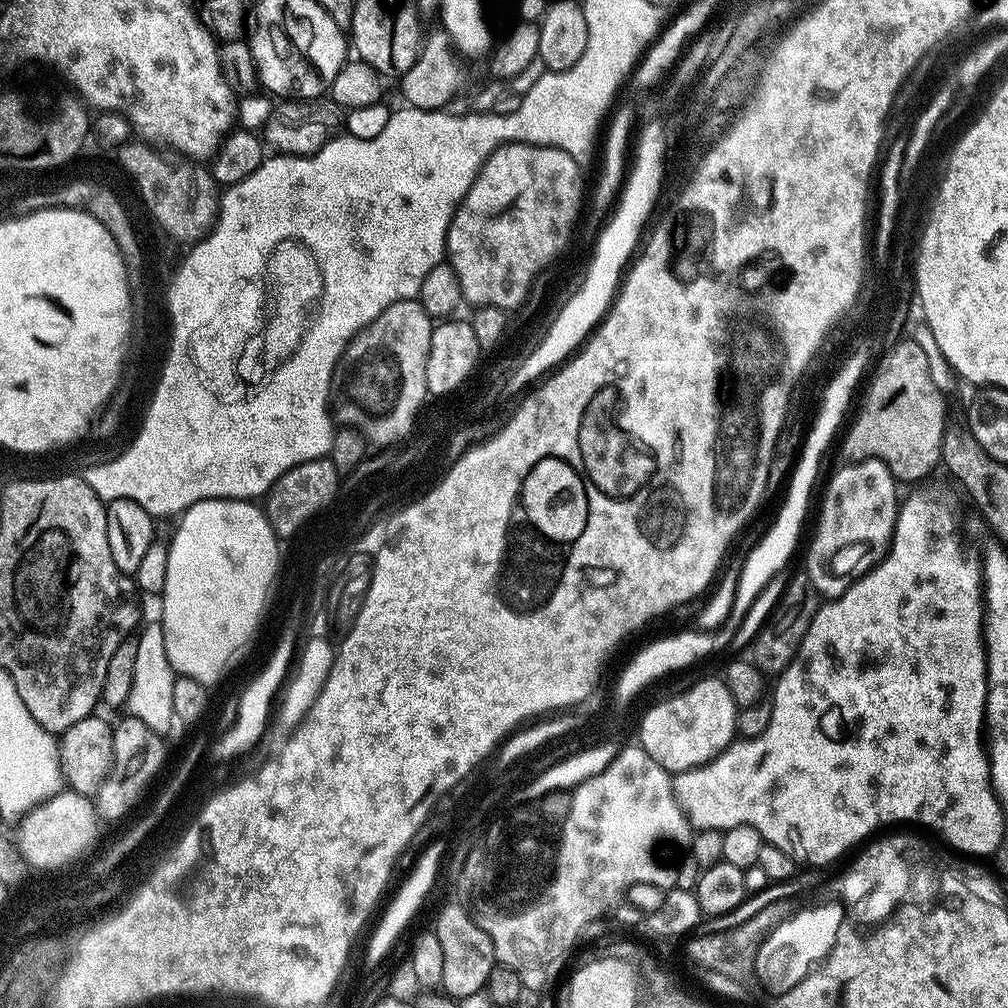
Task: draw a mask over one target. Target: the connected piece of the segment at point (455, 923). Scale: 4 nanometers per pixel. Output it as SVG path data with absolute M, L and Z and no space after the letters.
M460 902L448 904L436 916L434 931L442 946L442 978L439 987L457 1001L489 987L498 963L491 942L491 931Z

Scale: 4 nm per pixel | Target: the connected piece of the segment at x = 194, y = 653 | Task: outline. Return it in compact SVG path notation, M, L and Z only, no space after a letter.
M199 500L179 517L180 525L168 544L166 586L162 593L166 658L170 658L177 676L194 678L205 686L218 683L232 659L248 648L244 640L256 628L256 616L265 619L260 604L264 604L264 588L268 588L272 568L276 568L276 544L272 544L272 533L268 532L268 524L264 524L259 510L247 500Z

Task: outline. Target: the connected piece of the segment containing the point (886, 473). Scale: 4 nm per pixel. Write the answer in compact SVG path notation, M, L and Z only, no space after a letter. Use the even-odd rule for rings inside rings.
M880 460L845 463L828 480L820 521L808 544L806 571L816 591L824 598L841 596L858 578L862 578L884 559L892 531L896 529L896 487L898 481Z

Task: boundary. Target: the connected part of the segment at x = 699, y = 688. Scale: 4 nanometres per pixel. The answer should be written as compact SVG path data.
M716 678L716 680L700 680L693 688L688 688L685 692L680 692L677 696L672 696L669 700L664 700L661 704L656 704L648 713L644 712L638 720L638 732L640 728L640 740L638 740L639 747L646 750L646 754L650 754L650 758L654 758L654 762L658 762L658 766L662 766L669 774L678 772L685 772L691 768L701 768L704 764L708 764L720 752L724 751L729 744L732 743L734 737L737 735L736 731L736 713L738 709L734 698L730 694L730 690L725 686L723 679Z

